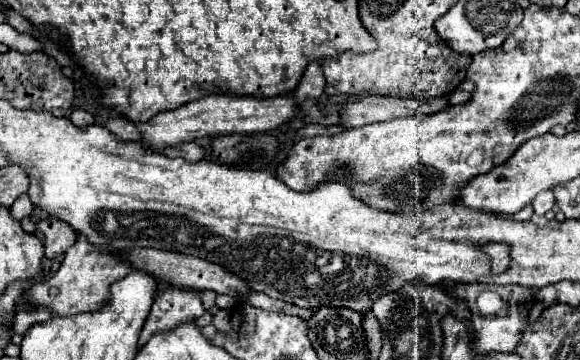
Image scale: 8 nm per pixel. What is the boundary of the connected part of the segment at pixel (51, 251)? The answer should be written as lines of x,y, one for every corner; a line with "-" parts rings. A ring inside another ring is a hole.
44,219
36,223
36,237
44,243
44,257
54,259
56,255
66,253
70,245
74,245
76,235
70,225
60,219

